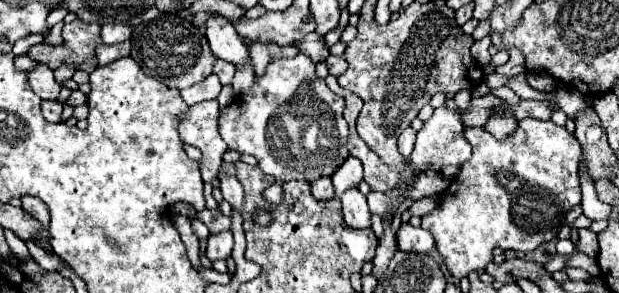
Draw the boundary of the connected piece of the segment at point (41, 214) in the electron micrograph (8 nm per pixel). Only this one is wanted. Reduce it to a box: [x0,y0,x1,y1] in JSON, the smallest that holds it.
[22,195,50,243]

